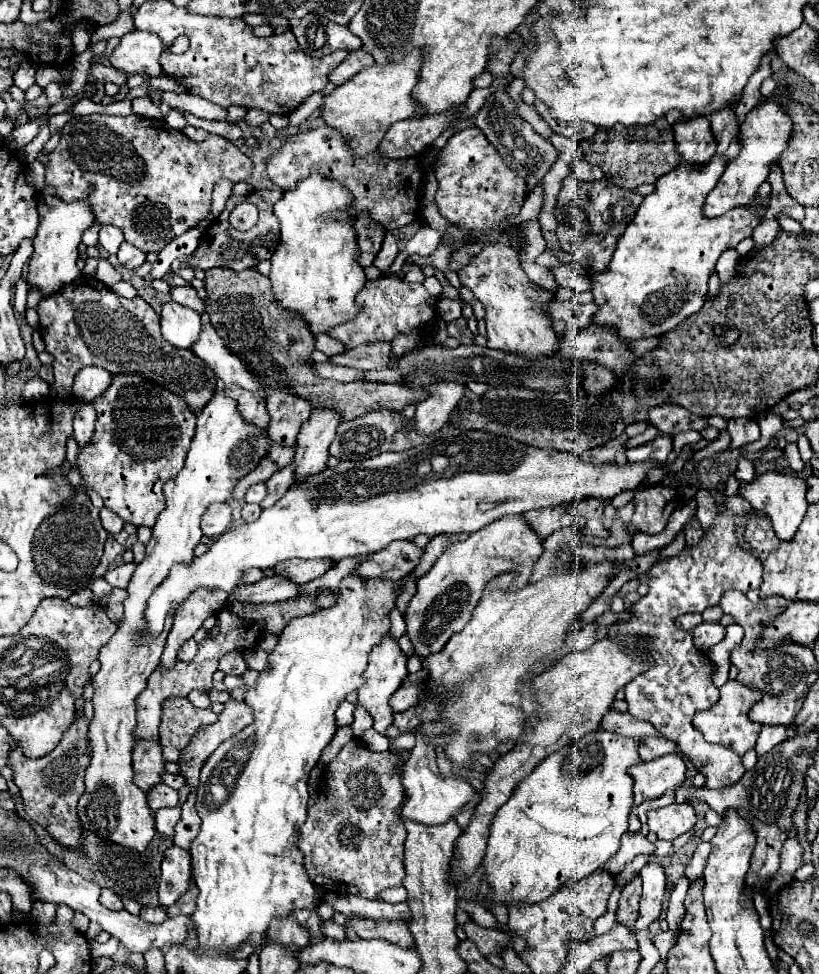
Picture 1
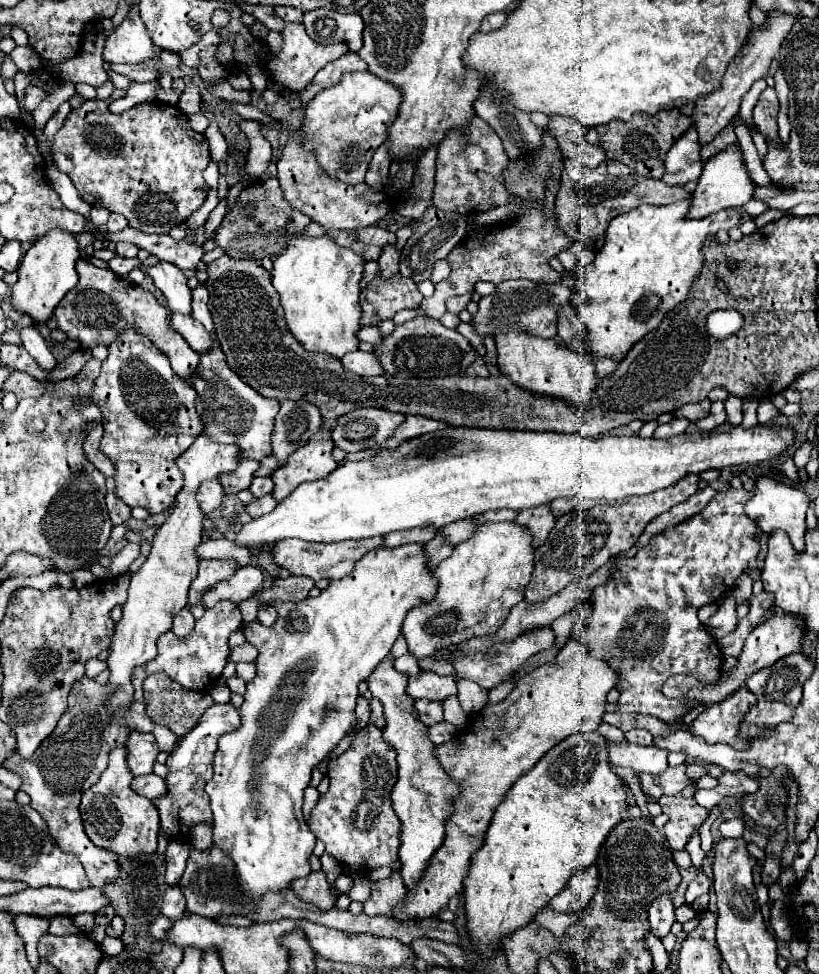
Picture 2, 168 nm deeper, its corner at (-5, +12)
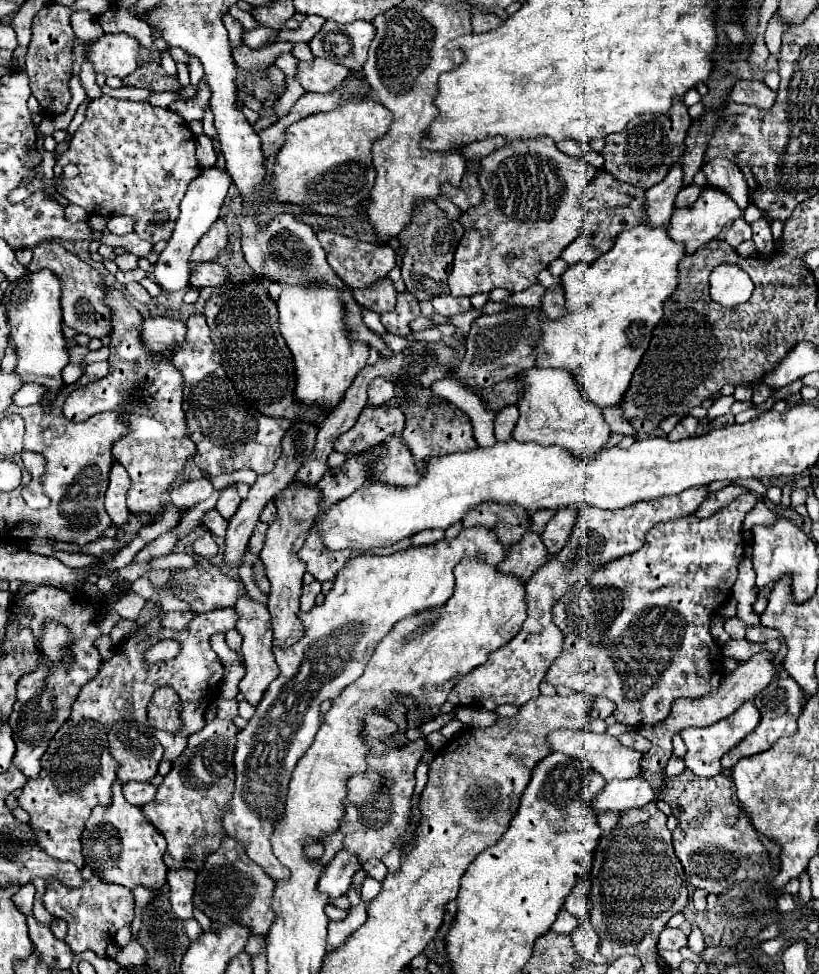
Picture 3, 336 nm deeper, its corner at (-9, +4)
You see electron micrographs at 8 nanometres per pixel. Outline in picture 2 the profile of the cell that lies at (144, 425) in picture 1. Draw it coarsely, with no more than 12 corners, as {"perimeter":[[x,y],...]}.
{"perimeter":[[138,328],[108,346],[90,400],[116,496],[150,514],[202,434],[190,382]]}

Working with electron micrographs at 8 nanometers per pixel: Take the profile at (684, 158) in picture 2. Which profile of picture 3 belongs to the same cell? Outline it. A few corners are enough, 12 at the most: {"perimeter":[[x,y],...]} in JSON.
{"perimeter":[[682,164],[670,168],[666,180],[646,190],[642,222],[668,224],[674,200],[684,182]]}

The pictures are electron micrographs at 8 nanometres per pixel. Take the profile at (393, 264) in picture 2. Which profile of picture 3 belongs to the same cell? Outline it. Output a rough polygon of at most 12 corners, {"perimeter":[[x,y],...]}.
{"perimeter":[[384,276],[364,290],[352,290],[358,304],[388,312],[396,304],[396,286]]}

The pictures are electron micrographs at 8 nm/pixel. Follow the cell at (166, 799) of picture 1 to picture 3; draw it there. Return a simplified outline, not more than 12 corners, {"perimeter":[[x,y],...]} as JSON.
{"perimeter":[[146,782],[124,784],[124,796],[134,806],[154,800],[156,788]]}

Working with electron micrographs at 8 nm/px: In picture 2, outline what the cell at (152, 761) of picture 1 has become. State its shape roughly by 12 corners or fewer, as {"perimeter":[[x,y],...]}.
{"perimeter":[[132,730],[126,758],[132,776],[152,772],[158,746],[152,734]]}

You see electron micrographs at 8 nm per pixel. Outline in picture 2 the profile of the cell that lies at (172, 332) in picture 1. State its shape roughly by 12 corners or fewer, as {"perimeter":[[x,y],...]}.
{"perimeter":[[170,262],[140,270],[162,290],[170,310],[190,314],[192,292]]}

